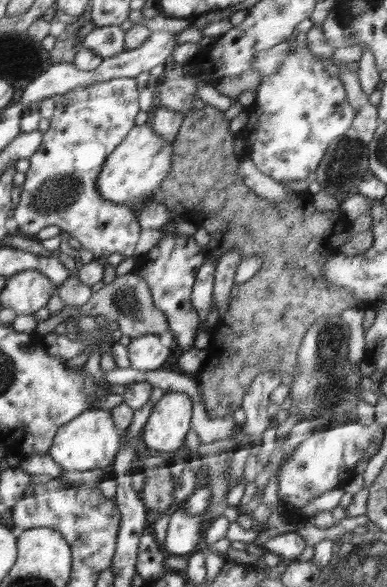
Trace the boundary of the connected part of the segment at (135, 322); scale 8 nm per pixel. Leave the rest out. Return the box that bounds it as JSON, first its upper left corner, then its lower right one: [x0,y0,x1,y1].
[34,271,168,338]

